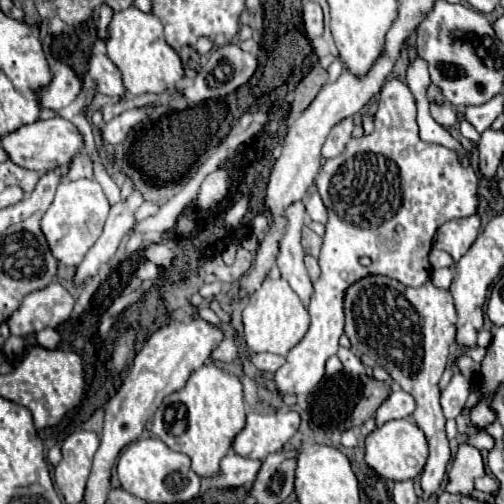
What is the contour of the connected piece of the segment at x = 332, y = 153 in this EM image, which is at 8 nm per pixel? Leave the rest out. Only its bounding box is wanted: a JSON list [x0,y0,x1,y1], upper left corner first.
[323,119,353,159]

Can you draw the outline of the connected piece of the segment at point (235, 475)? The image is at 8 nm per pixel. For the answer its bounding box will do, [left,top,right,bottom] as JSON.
[215,453,261,487]

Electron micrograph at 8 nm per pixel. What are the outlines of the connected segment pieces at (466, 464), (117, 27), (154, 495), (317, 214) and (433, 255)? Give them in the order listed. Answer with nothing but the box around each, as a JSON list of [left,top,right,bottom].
[[445,437,485,495],[107,7,185,97],[117,437,199,503],[305,193,327,223],[429,247,454,270]]

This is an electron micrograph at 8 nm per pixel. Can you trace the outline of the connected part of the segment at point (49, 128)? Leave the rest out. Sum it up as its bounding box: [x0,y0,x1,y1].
[1,117,83,171]

